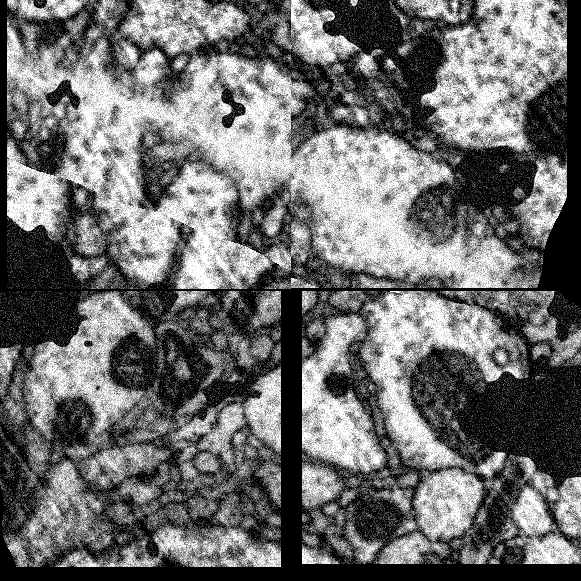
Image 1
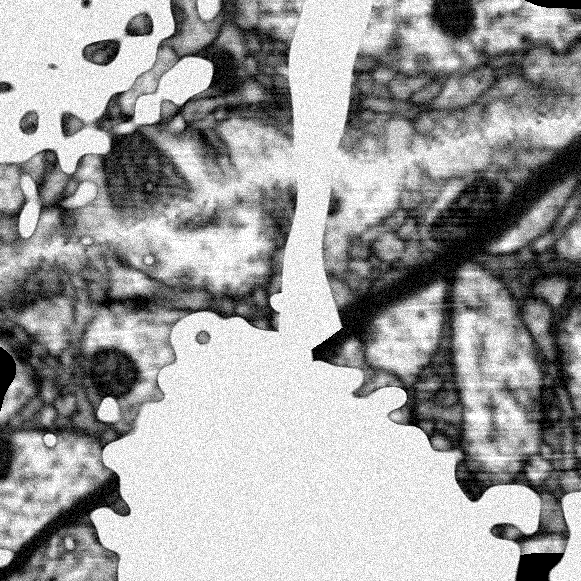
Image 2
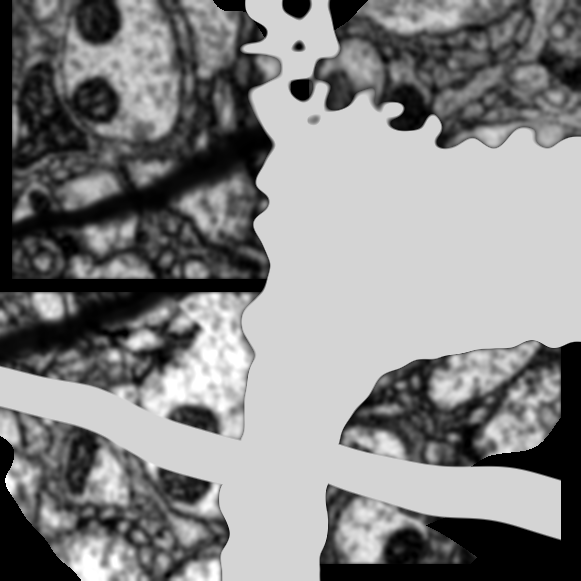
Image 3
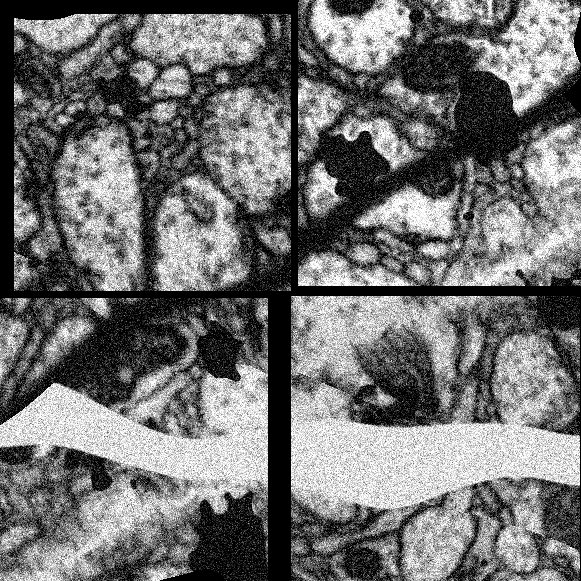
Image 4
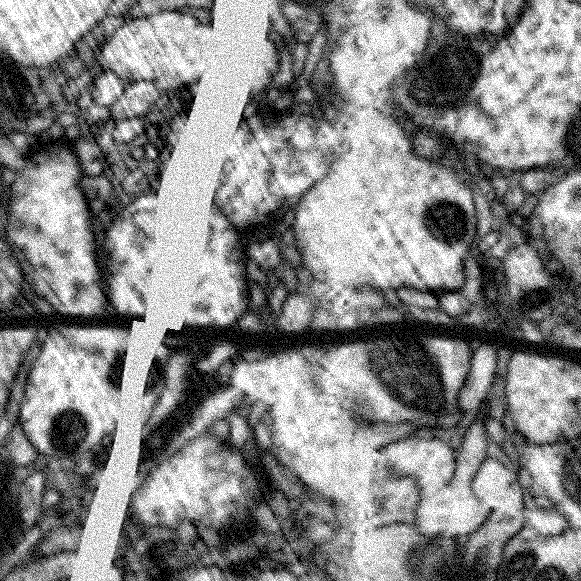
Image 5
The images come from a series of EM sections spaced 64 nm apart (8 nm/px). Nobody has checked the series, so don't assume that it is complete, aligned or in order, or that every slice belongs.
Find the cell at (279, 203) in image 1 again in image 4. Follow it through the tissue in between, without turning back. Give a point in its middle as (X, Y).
(279, 242)

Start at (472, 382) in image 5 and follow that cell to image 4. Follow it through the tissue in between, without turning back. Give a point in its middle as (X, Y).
(475, 338)

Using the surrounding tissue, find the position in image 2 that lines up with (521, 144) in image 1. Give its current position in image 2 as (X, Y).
(20, 439)

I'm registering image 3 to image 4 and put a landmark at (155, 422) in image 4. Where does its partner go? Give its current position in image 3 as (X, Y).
(577, 92)

